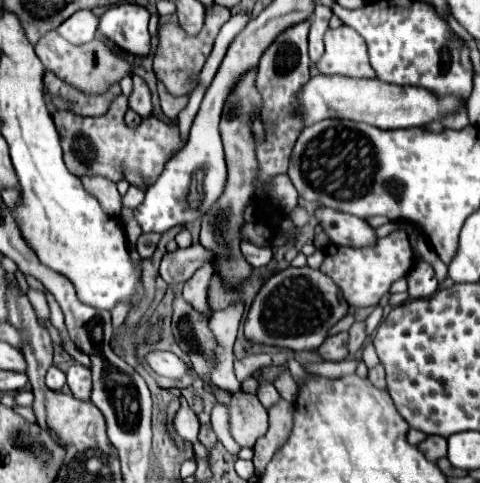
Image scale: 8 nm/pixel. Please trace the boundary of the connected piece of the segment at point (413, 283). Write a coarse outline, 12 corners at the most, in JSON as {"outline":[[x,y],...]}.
{"outline":[[418,261],[408,279],[412,299],[430,297],[438,289],[434,269]]}

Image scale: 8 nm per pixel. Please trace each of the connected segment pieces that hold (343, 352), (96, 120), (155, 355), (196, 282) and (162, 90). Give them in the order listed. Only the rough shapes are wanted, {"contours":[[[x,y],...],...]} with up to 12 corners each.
{"contours":[[[348,333],[324,339],[318,355],[324,361],[348,357]],[[56,111],[64,163],[76,177],[146,191],[184,145],[178,121],[124,123]],[[150,351],[154,373],[182,379],[190,367],[170,351]],[[210,265],[200,267],[186,283],[182,297],[204,315],[208,285],[214,275]],[[158,83],[162,111],[176,119],[188,105],[188,97],[174,97]]]}

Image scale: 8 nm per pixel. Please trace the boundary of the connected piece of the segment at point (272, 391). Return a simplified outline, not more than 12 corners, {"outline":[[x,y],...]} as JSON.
{"outline":[[260,383],[260,403],[270,409],[282,397],[270,383]]}

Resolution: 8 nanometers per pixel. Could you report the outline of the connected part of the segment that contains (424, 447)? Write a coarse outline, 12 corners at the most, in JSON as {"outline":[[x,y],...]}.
{"outline":[[428,435],[418,449],[438,461],[446,455],[446,437]]}

